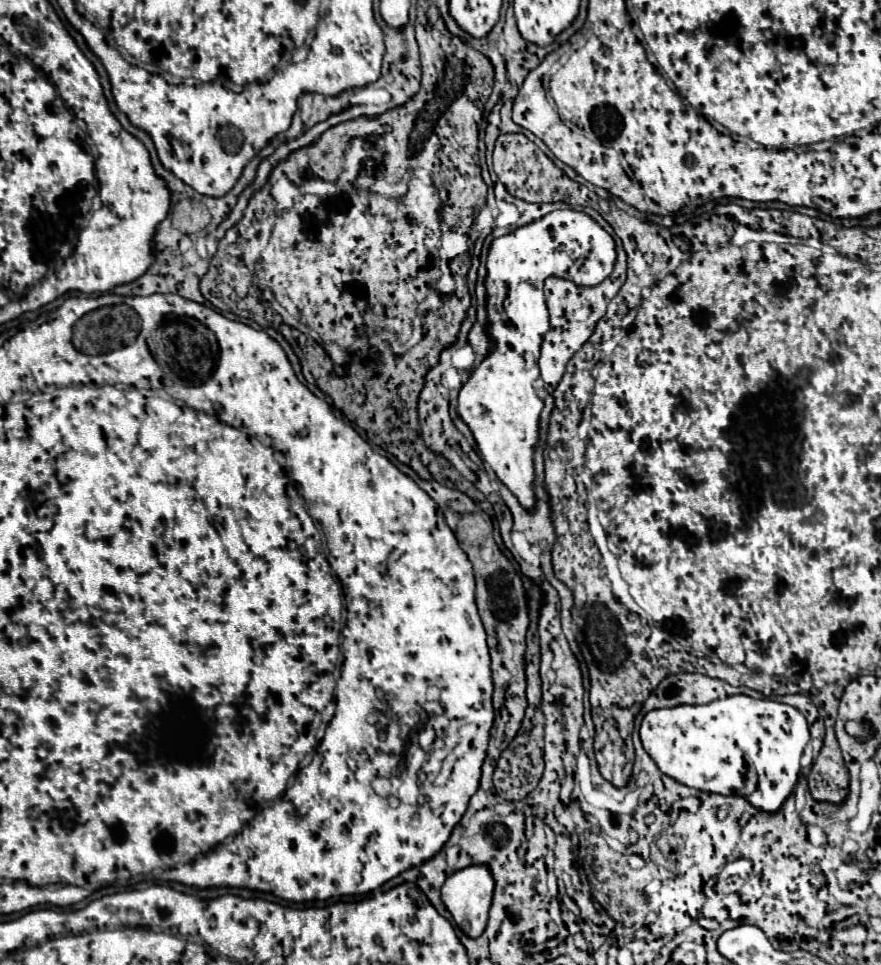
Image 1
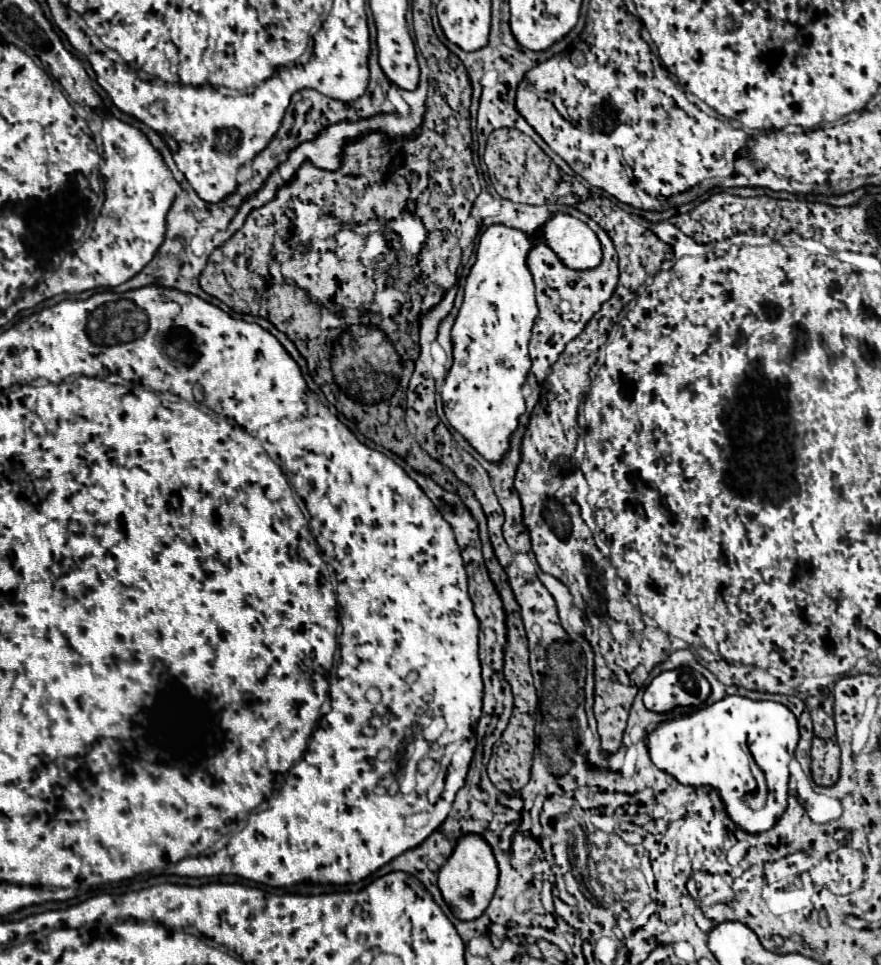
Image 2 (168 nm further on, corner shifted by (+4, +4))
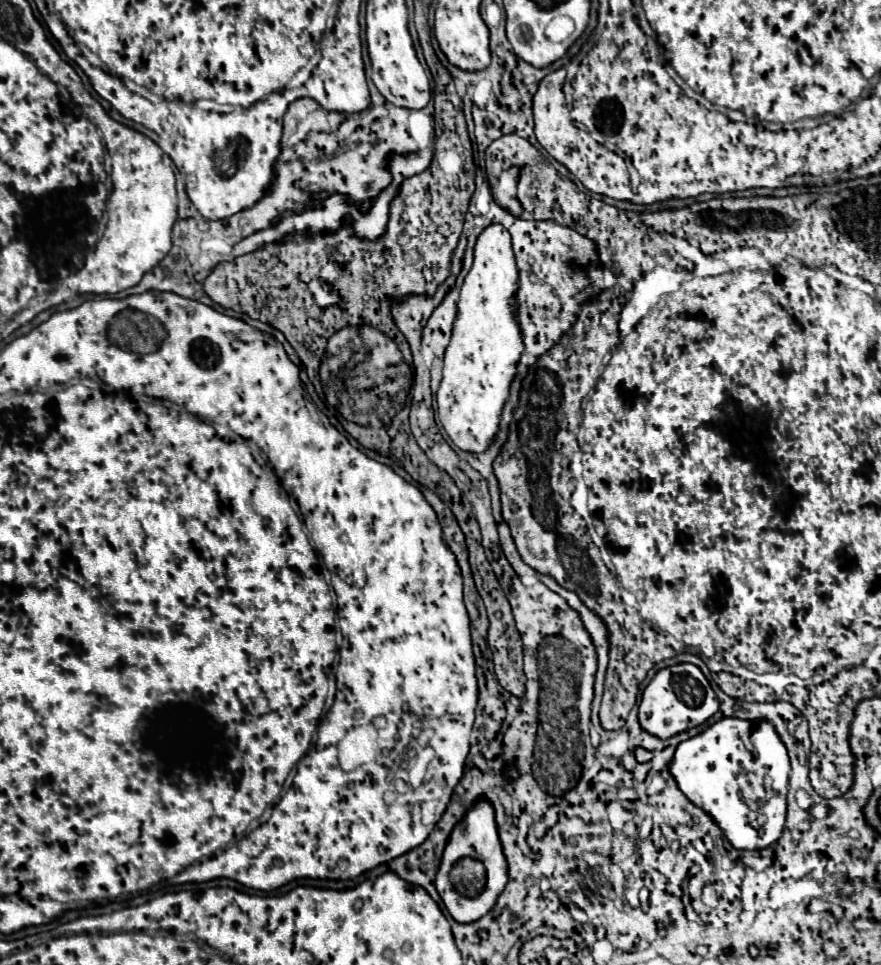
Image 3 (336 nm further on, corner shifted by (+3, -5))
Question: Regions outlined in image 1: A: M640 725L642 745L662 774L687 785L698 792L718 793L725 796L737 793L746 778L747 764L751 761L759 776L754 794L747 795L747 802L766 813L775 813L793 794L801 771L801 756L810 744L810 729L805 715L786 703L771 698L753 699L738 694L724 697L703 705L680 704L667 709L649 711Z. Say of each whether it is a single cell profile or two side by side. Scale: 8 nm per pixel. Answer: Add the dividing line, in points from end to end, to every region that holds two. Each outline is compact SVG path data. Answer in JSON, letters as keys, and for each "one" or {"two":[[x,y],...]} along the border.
{"A":"one"}

